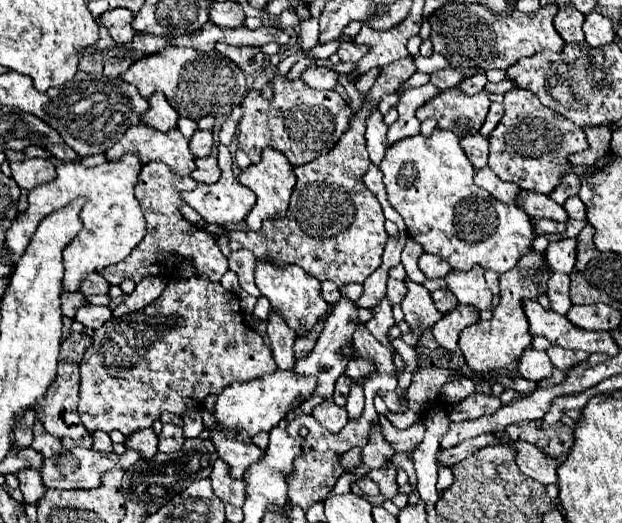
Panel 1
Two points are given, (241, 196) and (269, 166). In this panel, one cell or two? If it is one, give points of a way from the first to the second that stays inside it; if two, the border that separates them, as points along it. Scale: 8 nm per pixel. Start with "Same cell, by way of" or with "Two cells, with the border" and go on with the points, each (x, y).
Two cells, with the border (237, 176), (238, 181), (254, 191), (257, 197), (256, 204), (245, 218), (245, 221)

